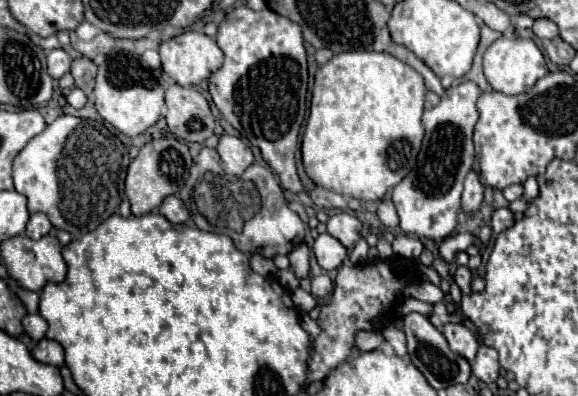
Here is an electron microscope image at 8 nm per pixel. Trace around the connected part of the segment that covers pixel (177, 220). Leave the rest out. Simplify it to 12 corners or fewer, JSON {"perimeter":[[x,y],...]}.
{"perimeter":[[177,196],[165,198],[161,212],[171,224],[185,224],[189,210]]}

